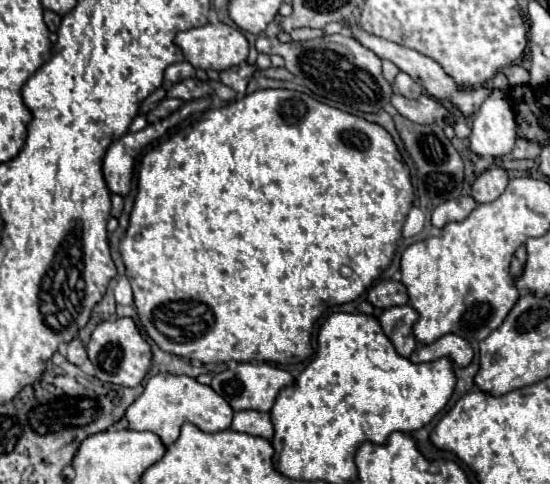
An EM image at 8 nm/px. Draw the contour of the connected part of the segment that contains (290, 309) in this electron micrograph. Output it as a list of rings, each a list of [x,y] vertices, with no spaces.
[[[263,89],[255,91],[241,101],[233,101],[221,109],[211,109],[201,121],[181,129],[167,141],[155,145],[143,155],[137,171],[137,197],[129,217],[129,227],[121,239],[121,257],[131,281],[135,309],[145,333],[165,351],[183,359],[197,359],[201,363],[247,363],[265,361],[275,365],[301,363],[314,350],[311,333],[315,321],[331,305],[355,301],[369,289],[381,273],[389,267],[401,227],[413,205],[413,187],[409,169],[403,165],[401,155],[391,135],[377,123],[369,123],[351,113],[329,107],[313,97],[289,89]]]

